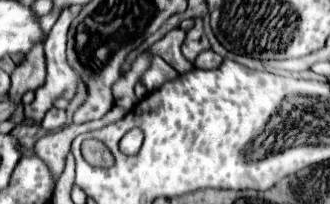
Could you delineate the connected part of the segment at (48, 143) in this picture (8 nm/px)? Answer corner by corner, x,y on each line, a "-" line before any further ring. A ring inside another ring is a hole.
114,106
100,120
92,120
92,122
86,122
86,124
68,124
68,126
60,128
60,130
48,132
40,140
36,140
34,154
44,158
46,164
52,168
52,174
58,178
62,174
62,170
64,170
64,162
66,162
66,154
70,150
70,144
78,134
100,130
100,128
104,128
108,124
114,124
114,122
122,120
124,116
126,116
126,110
120,108
120,106

